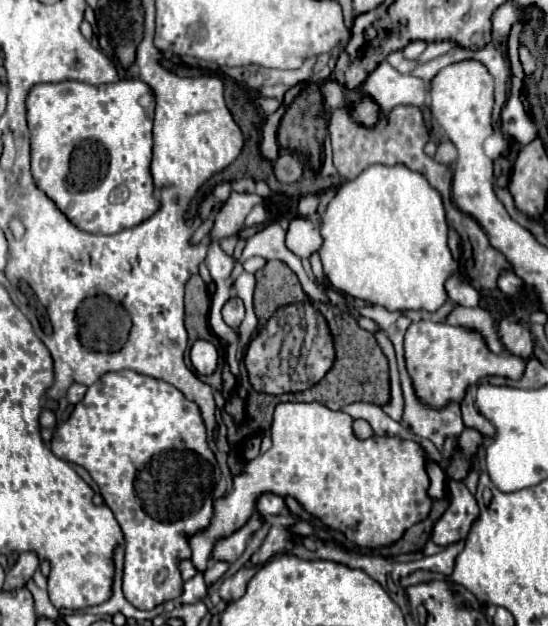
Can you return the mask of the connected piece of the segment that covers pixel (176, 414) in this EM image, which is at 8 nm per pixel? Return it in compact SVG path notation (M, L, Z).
M134 371L106 373L94 385L88 387L84 399L74 407L70 419L64 421L56 429L54 439L52 439L52 453L56 457L60 457L60 459L66 459L66 461L82 465L90 473L90 477L96 481L96 485L100 487L100 495L104 497L104 503L116 515L116 521L120 523L120 527L124 531L124 537L126 537L126 545L124 545L126 565L124 565L124 579L122 579L124 581L122 589L124 589L126 599L138 609L154 609L158 603L164 603L168 599L176 599L182 593L182 577L180 577L178 563L182 559L190 559L190 555L192 555L190 537L196 535L198 531L206 529L210 525L210 521L212 521L212 515L214 515L214 477L220 475L216 457L214 457L214 453L212 453L212 449L208 447L208 441L206 441L206 427L204 427L204 421L202 421L198 405L188 401L176 387L172 387L166 381L160 381L160 379L154 379L154 377L146 377L146 375L140 375L140 373L134 373Z

